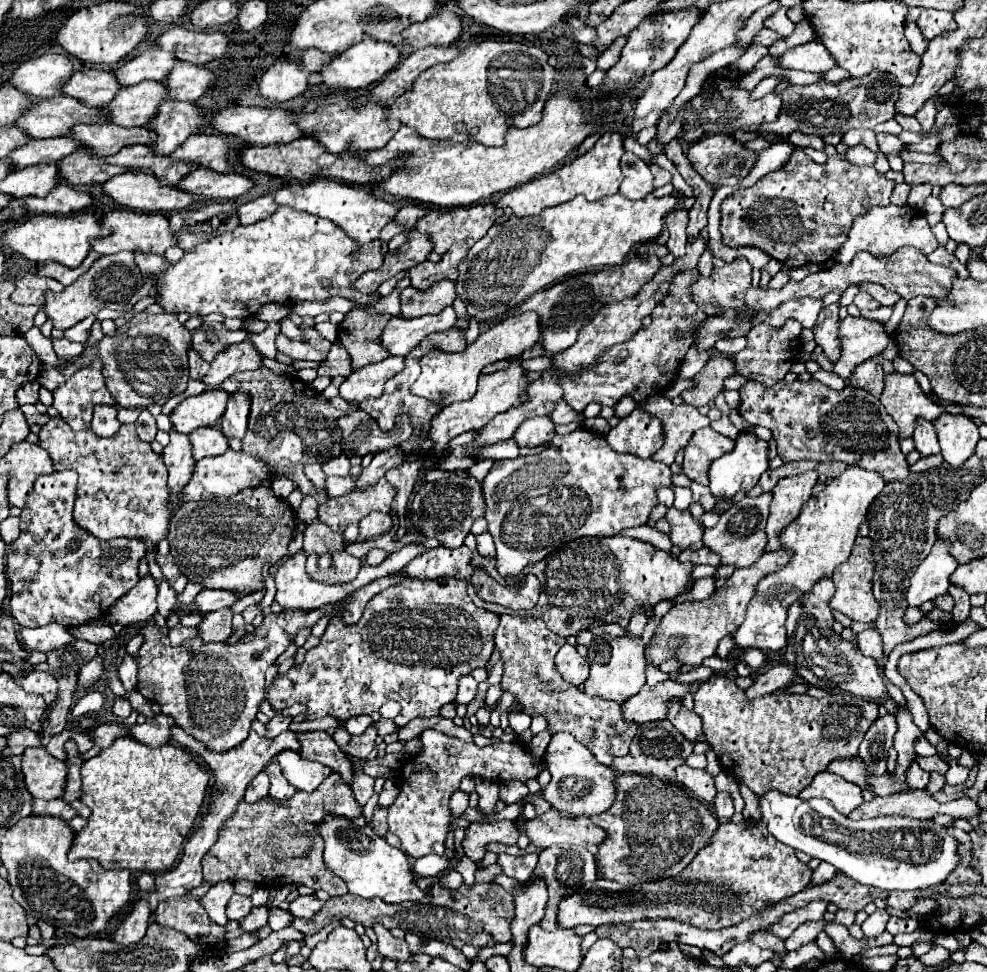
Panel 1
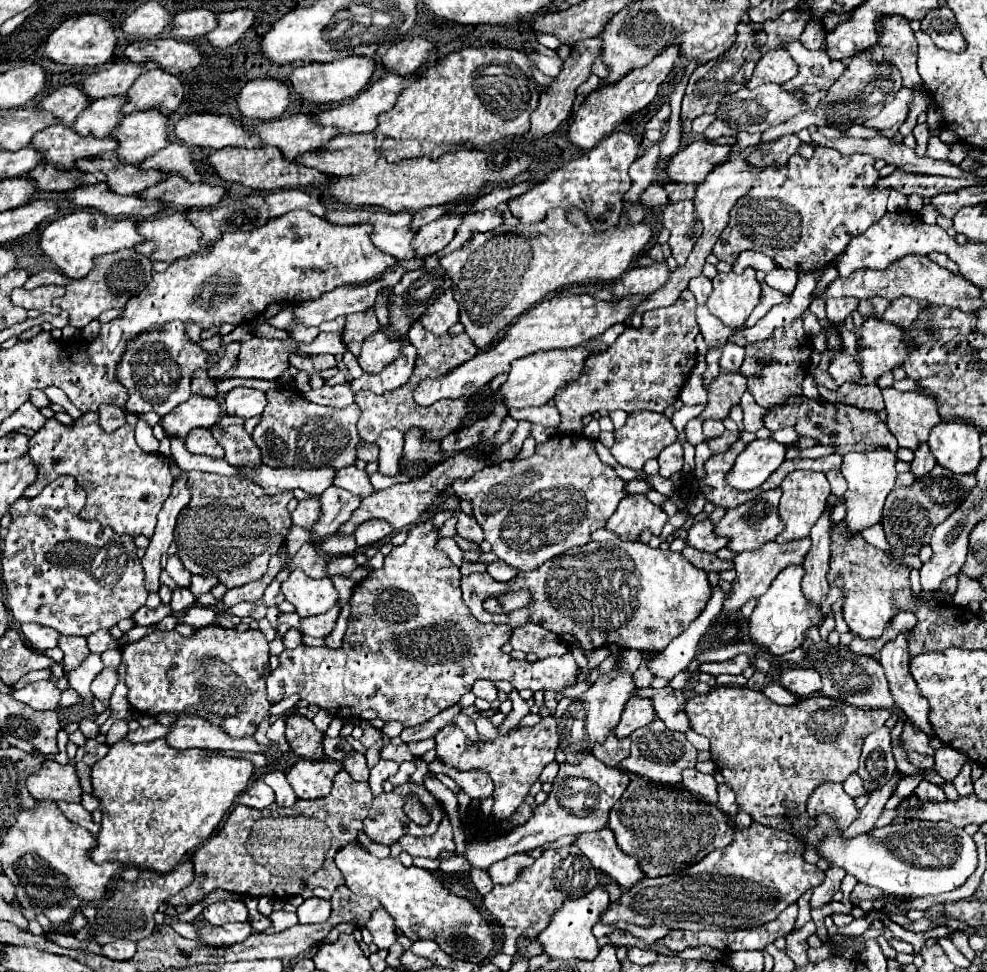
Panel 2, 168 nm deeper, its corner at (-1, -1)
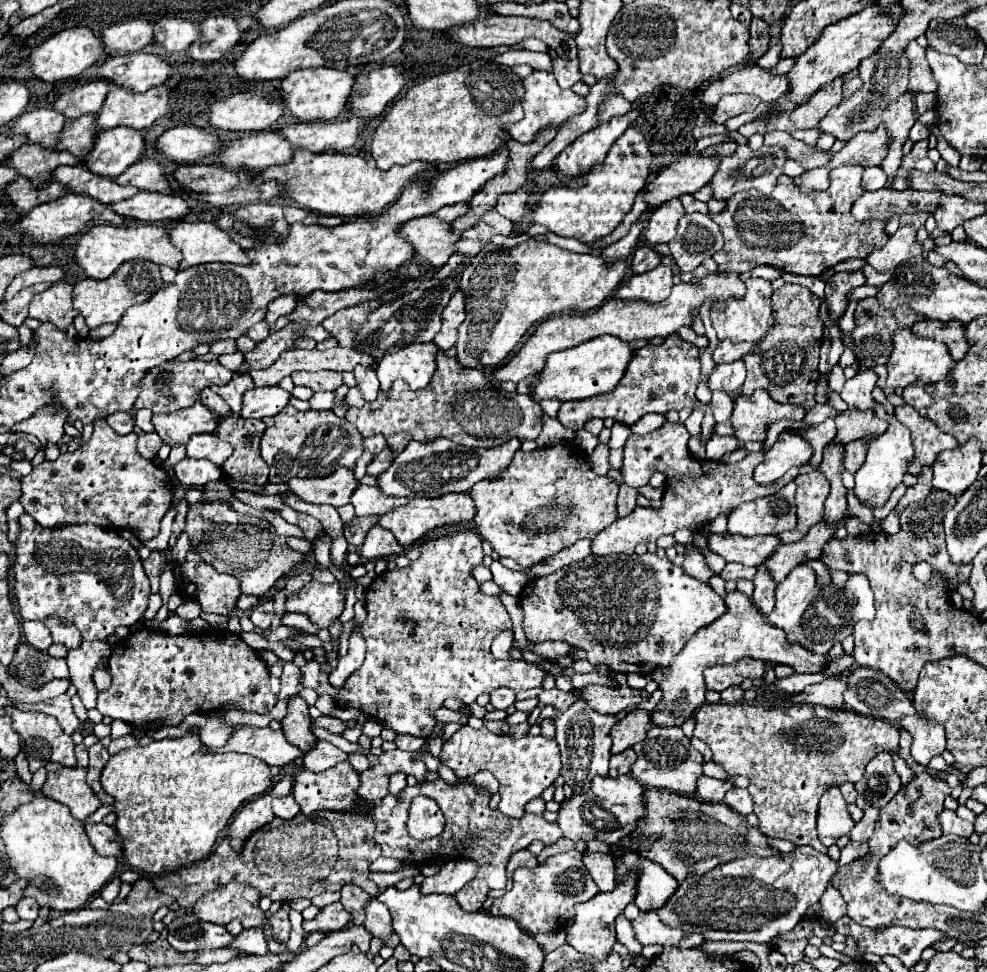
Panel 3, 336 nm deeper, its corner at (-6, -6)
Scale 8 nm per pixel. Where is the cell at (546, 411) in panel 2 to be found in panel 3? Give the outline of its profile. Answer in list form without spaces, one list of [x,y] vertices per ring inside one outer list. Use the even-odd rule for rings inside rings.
[[[438,352],[438,368],[426,388],[414,392],[403,385],[402,379],[397,379],[388,394],[380,390],[374,402],[364,404],[362,408],[348,408],[346,420],[362,436],[386,436],[386,442],[394,454],[400,454],[410,440],[430,442],[436,438],[448,438],[462,446],[468,446],[470,442],[468,448],[478,448],[478,440],[486,438],[518,438],[520,442],[536,440],[542,430],[542,408],[526,394],[500,390],[486,378],[483,368],[478,366],[474,370],[462,370],[456,358],[448,358],[444,352]]]

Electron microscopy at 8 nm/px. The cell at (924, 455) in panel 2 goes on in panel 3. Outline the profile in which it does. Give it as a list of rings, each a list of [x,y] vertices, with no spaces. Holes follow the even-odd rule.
[[[922,468],[922,474],[918,476],[918,484],[906,490],[906,494],[900,498],[900,502],[898,502],[898,506],[896,506],[894,510],[896,510],[898,514],[902,514],[904,508],[910,506],[912,502],[924,500],[924,498],[930,494],[930,490],[932,490],[930,482],[932,482],[932,468]]]

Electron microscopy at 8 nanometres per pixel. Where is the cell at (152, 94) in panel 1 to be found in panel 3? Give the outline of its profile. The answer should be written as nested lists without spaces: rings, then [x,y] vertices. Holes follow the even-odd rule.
[[[86,114],[78,120],[66,122],[66,126],[60,132],[60,140],[54,146],[54,150],[66,150],[76,158],[82,158],[86,150],[90,150],[90,142],[94,142],[94,114]]]

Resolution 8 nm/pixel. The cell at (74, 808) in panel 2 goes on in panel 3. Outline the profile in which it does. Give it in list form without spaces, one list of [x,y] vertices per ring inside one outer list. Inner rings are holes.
[[[88,824],[86,826],[86,834],[92,842],[92,846],[98,850],[98,854],[104,856],[114,856],[114,858],[122,858],[122,840],[116,834],[114,826],[106,826],[106,824]]]

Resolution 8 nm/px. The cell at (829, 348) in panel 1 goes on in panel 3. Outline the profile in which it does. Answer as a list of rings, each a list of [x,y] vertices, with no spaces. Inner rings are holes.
[[[872,370],[858,372],[854,378],[846,380],[844,390],[842,390],[842,400],[856,410],[872,410],[874,398],[872,398],[872,388],[876,386],[878,376]]]

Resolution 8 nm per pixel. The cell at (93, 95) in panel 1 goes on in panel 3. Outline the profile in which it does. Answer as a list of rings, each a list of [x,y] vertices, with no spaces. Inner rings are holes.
[[[40,108],[40,110],[24,112],[10,128],[10,134],[22,134],[32,144],[52,148],[54,142],[58,142],[58,132],[62,130],[64,122],[66,120],[56,110]]]

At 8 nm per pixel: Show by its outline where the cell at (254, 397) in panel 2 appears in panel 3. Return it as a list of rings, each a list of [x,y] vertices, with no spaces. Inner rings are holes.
[[[280,386],[254,388],[244,394],[242,416],[244,418],[276,416],[278,412],[282,412],[282,408],[288,406],[288,400],[290,400],[290,392],[282,390]]]

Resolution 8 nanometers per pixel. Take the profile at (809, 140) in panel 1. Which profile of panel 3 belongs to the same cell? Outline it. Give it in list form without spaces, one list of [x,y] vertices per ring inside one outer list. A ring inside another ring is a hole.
[[[740,144],[732,156],[720,160],[718,172],[716,172],[714,178],[710,180],[712,196],[714,196],[716,200],[728,200],[728,198],[734,196],[736,192],[752,190],[752,188],[756,188],[756,190],[760,190],[760,192],[764,192],[764,194],[770,194],[770,190],[776,186],[778,176],[782,174],[784,162],[786,162],[784,150],[778,148],[778,146],[762,146],[762,148],[758,148],[756,152],[752,152],[748,146]]]

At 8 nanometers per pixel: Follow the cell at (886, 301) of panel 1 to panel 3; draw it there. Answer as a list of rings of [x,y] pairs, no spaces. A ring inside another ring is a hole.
[[[926,320],[918,326],[912,326],[914,334],[922,334],[924,338],[938,338],[950,346],[950,354],[954,354],[954,360],[962,360],[970,348],[966,340],[966,326],[962,322],[934,322]]]

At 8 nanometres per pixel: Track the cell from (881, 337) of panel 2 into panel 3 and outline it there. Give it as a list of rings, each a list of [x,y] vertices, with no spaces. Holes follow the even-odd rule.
[[[910,328],[898,330],[898,334],[894,334],[894,350],[892,350],[892,356],[888,362],[886,386],[888,388],[906,388],[914,382],[936,384],[936,382],[948,378],[952,374],[954,366],[956,366],[956,360],[950,356],[948,346],[944,342],[934,340],[934,338],[916,336]]]

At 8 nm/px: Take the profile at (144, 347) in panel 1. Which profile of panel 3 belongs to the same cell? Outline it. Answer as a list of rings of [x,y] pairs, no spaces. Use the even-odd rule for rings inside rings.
[[[190,360],[190,362],[166,362],[158,370],[150,370],[150,374],[144,376],[140,382],[140,396],[136,398],[136,408],[150,408],[152,412],[174,412],[180,408],[188,408],[194,402],[198,402],[202,388],[206,386],[224,386],[232,380],[233,372],[220,366],[217,360],[206,362],[202,360]]]

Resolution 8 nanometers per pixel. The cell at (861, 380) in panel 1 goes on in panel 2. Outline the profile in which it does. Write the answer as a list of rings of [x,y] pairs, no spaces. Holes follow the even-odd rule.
[[[843,383],[837,391],[833,391],[833,397],[831,397],[831,391],[827,391],[821,385],[817,385],[817,391],[831,403],[847,403],[847,405],[857,405],[859,409],[883,411],[883,395],[877,383],[871,383],[871,385]]]

